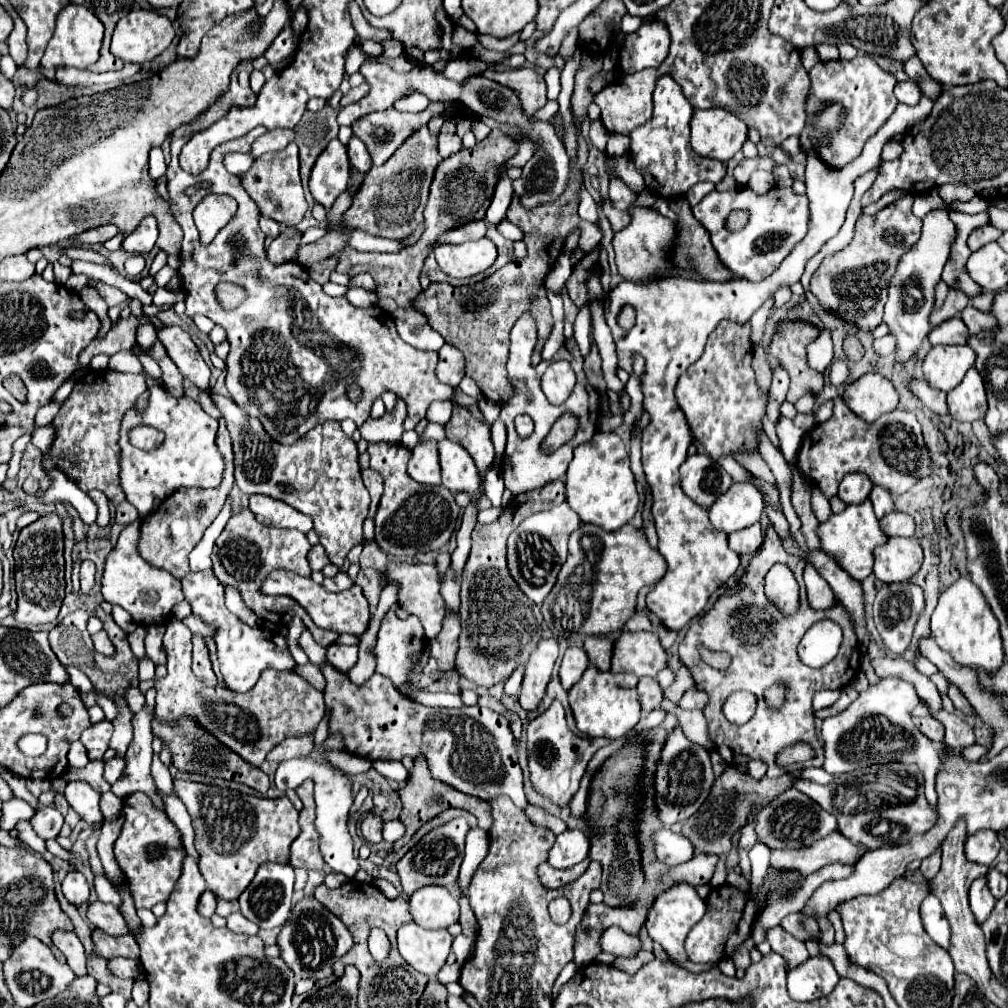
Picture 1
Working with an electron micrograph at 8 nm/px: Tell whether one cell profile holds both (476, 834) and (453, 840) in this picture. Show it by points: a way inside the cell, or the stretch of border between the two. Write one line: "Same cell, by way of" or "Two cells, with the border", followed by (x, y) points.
Two cells, with the border (453, 888), (460, 874), (460, 867), (464, 858), (466, 837), (467, 834), (470, 832), (470, 829)

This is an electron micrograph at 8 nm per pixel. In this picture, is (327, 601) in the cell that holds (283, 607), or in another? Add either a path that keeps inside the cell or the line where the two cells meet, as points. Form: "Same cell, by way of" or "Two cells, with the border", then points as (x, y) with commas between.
Two cells, with the border (262, 590), (264, 594), (273, 596), (287, 595), (294, 598), (298, 605), (307, 610), (312, 621), (320, 629), (325, 630)

